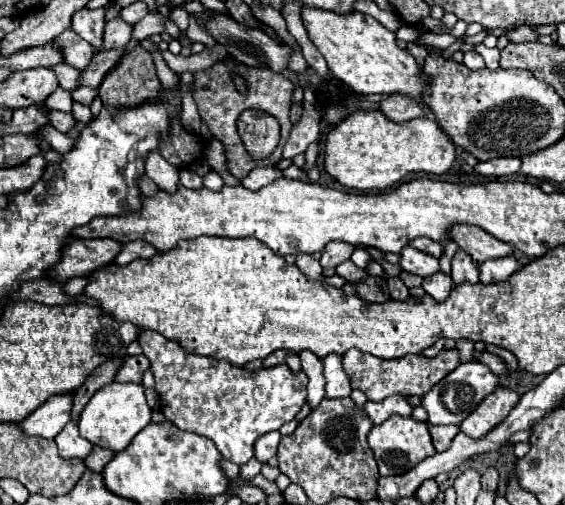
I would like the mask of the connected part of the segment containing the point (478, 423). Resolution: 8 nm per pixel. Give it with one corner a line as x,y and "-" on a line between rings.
500,387
490,397
486,397
474,409
474,413
470,413
462,421
460,431
472,439
480,439
480,437
488,435
494,427
498,427
508,417
510,409
514,409
514,405
518,405
518,401
520,401
518,393

